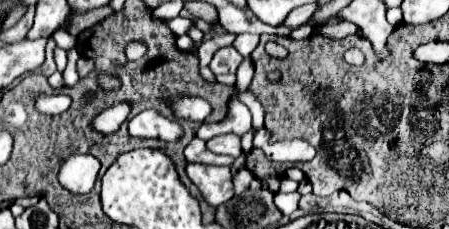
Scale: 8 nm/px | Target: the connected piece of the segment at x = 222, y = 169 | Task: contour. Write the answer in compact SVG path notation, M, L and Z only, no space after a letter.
M187 162L185 172L189 180L199 188L207 204L221 206L233 198L231 166L207 166L207 164Z

